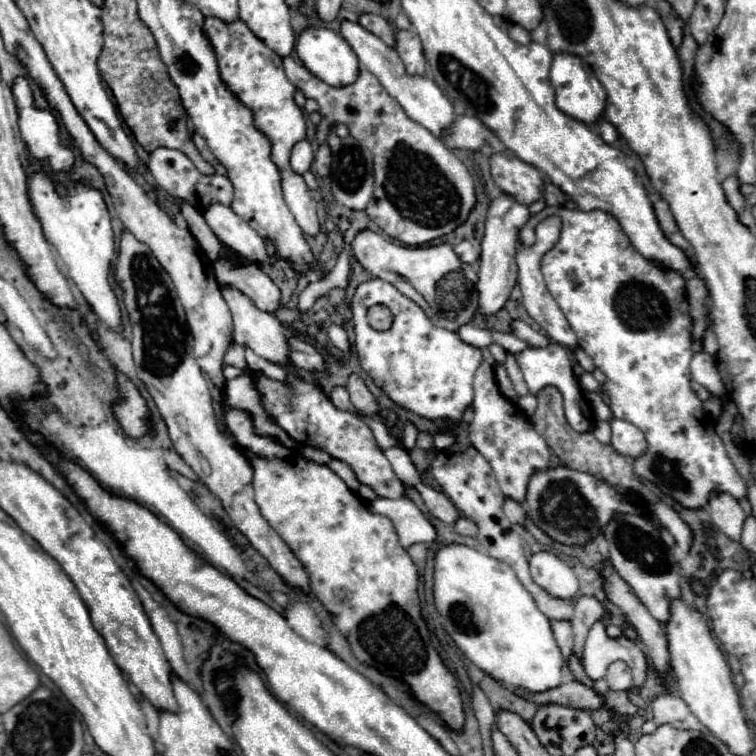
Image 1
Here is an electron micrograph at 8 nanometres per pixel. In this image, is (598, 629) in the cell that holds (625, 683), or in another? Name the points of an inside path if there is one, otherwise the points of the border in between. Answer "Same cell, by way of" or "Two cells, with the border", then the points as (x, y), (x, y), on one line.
Two cells, with the border (604, 682), (608, 666), (621, 660), (626, 662), (632, 671), (633, 687)

